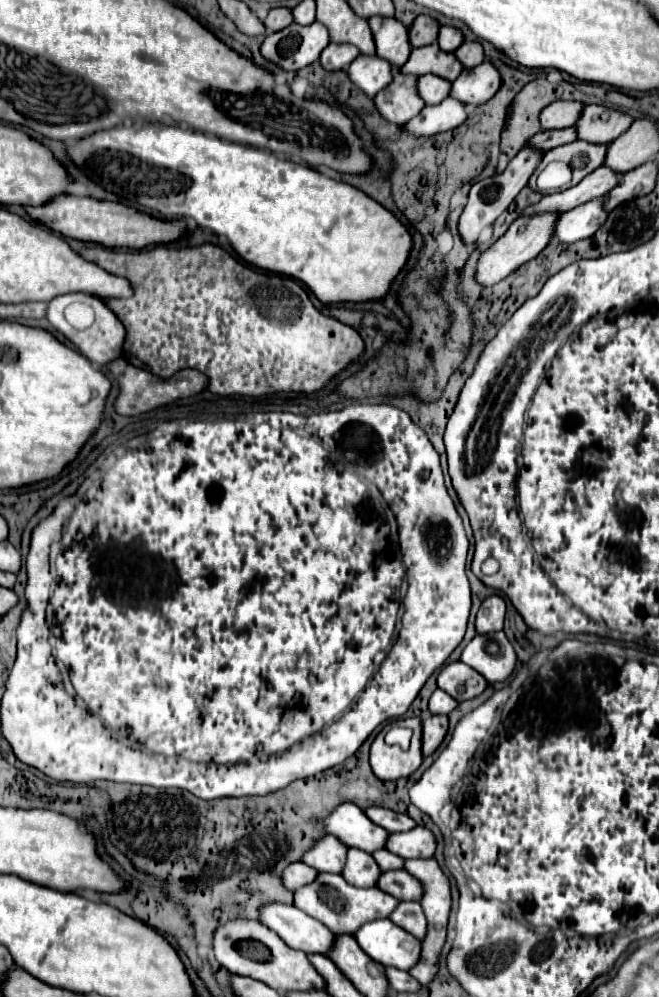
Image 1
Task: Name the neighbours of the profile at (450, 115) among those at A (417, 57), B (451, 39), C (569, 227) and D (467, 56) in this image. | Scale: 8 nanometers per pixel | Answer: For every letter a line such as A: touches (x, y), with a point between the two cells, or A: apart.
A: apart
B: apart
C: apart
D: apart

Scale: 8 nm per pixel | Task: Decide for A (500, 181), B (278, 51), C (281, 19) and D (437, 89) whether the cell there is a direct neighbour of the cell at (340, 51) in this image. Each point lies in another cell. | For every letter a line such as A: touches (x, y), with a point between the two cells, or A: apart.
A: apart
B: touches (322, 50)
C: apart
D: apart

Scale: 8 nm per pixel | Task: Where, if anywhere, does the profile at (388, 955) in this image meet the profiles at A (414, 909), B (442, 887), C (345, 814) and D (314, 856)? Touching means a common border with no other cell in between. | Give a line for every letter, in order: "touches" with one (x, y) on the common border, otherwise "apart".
A: touches (403, 928)
B: touches (419, 956)
C: apart
D: apart

